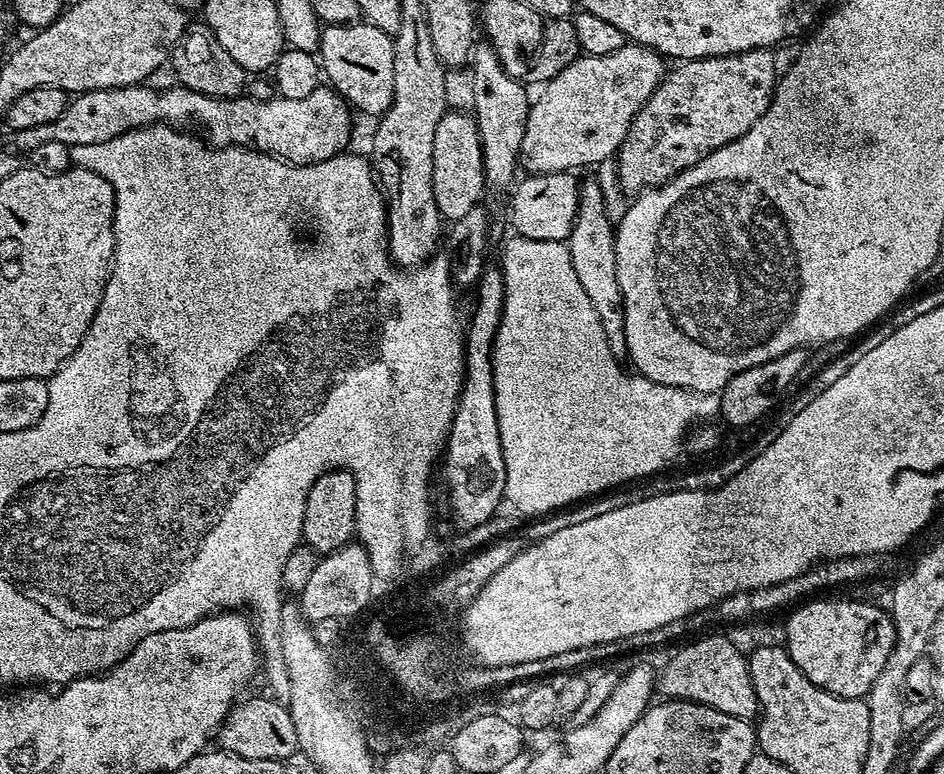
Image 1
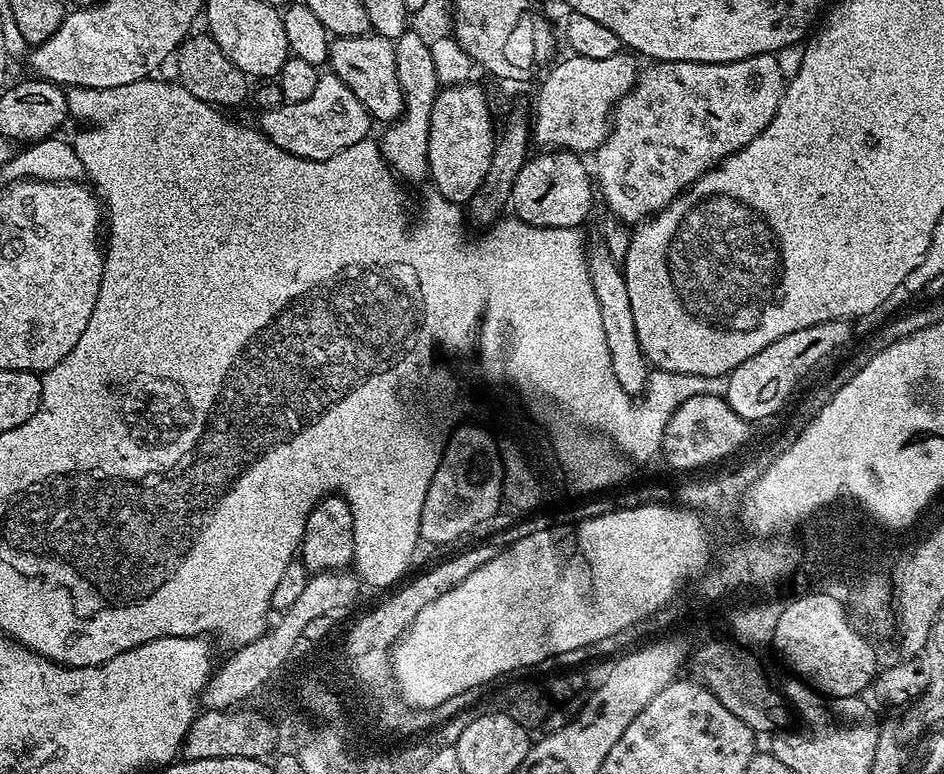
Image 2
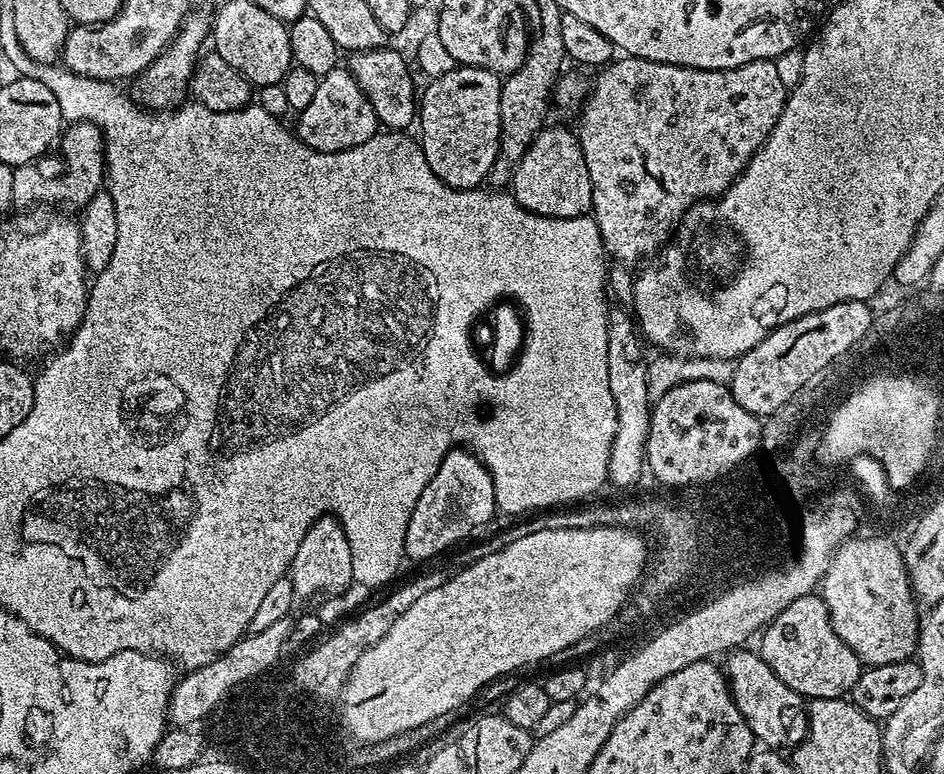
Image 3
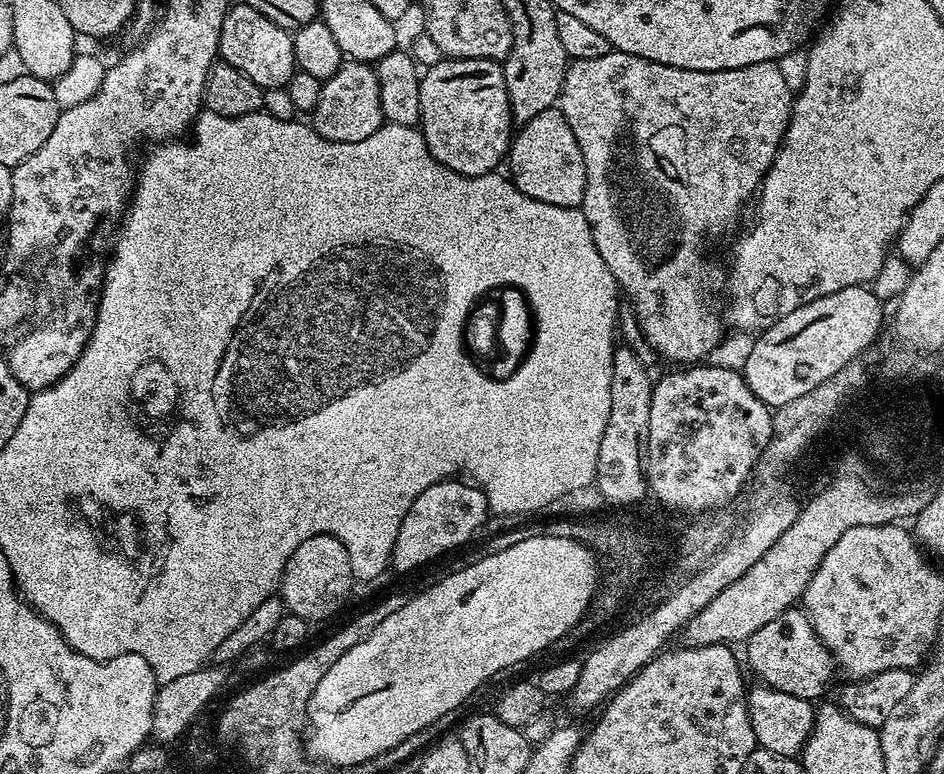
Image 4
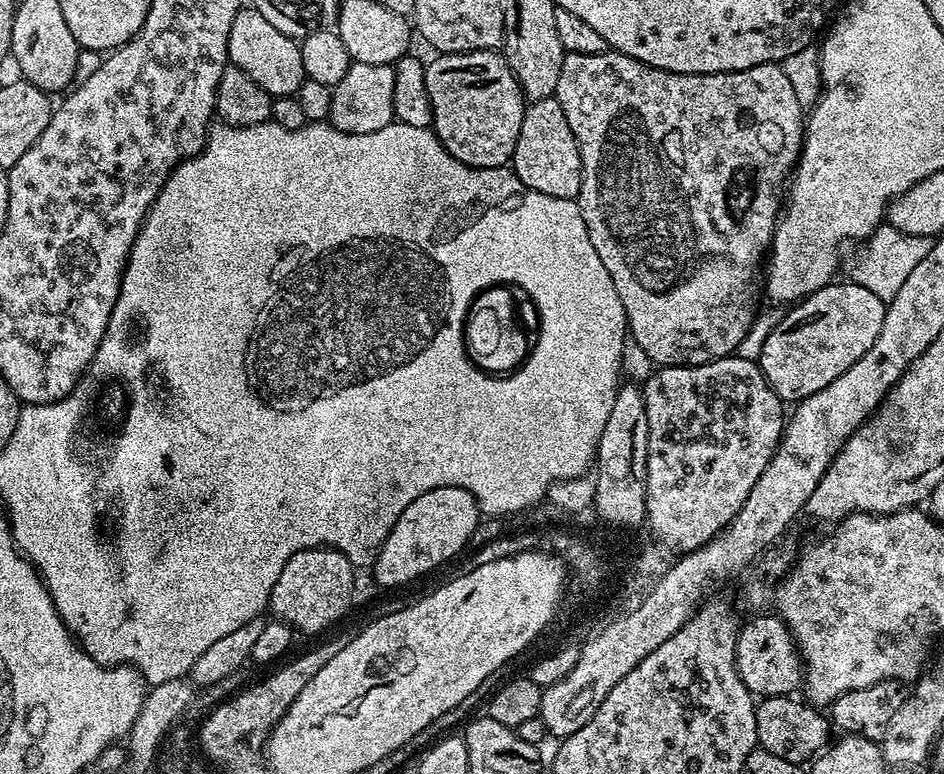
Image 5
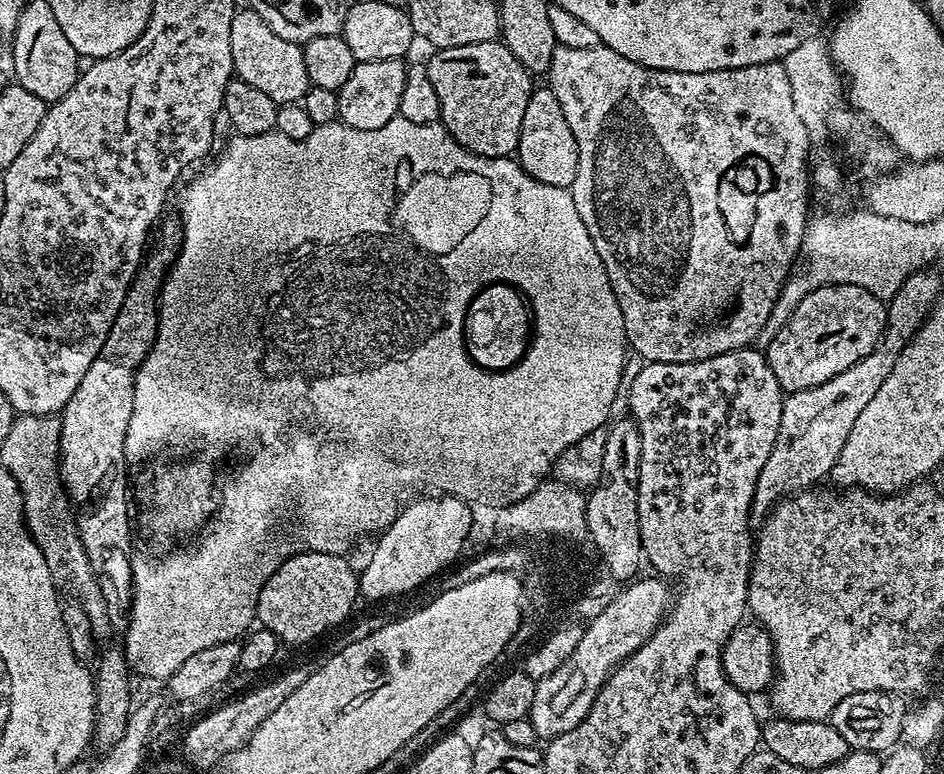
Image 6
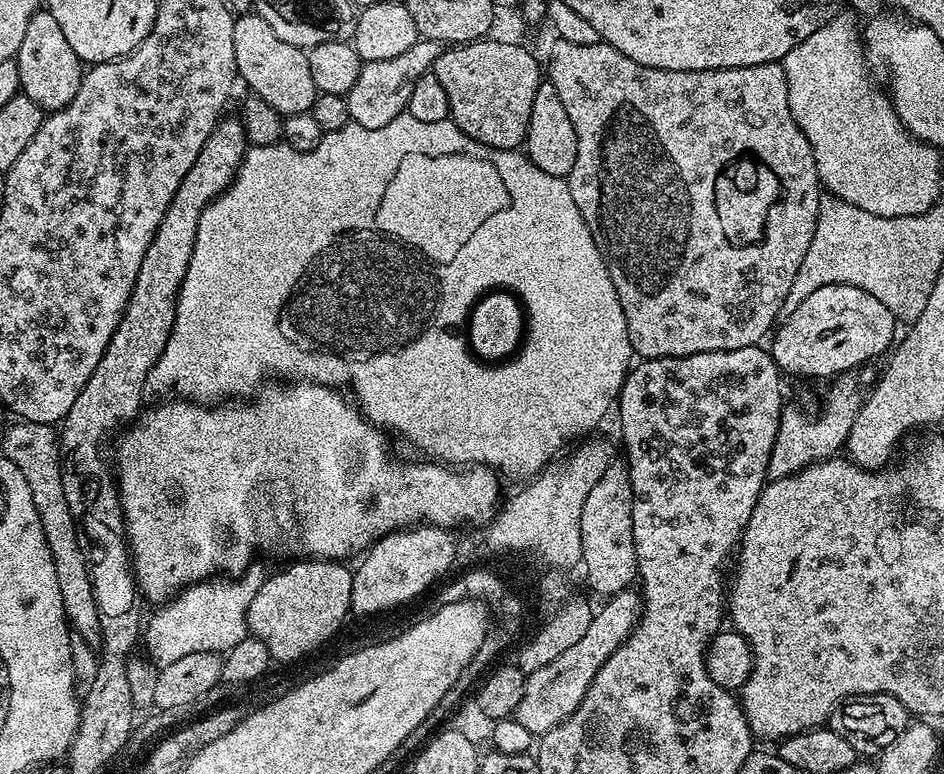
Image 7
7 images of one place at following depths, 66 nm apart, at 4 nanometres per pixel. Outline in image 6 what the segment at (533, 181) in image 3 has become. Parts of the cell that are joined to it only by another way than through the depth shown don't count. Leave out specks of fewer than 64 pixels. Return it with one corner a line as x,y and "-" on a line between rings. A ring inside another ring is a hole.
533,87
530,102
526,102
526,114
522,117
522,134
516,152
526,174
535,180
546,182
548,186
571,189
578,174
578,142
574,142
574,130
570,130
570,122
566,122
566,114
562,114
562,106
558,106
558,98
554,98
551,88

